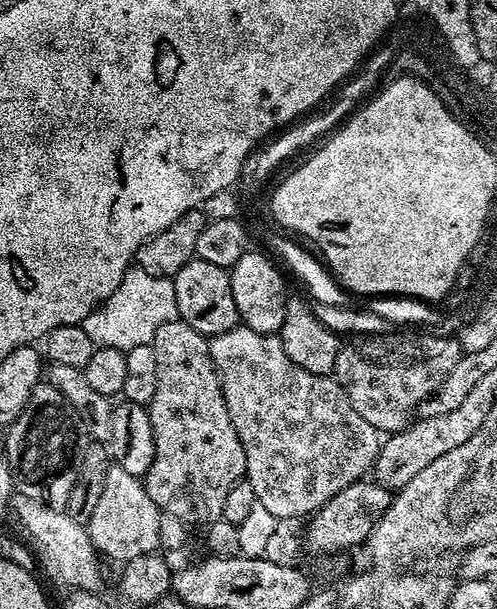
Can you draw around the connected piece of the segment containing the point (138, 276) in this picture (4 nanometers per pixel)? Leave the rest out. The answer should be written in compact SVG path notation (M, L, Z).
M132 266L126 271L124 280L118 285L116 292L86 316L80 325L91 337L95 347L112 347L128 352L132 348L151 345L160 324L175 321L177 315L173 281L153 277L143 269Z

